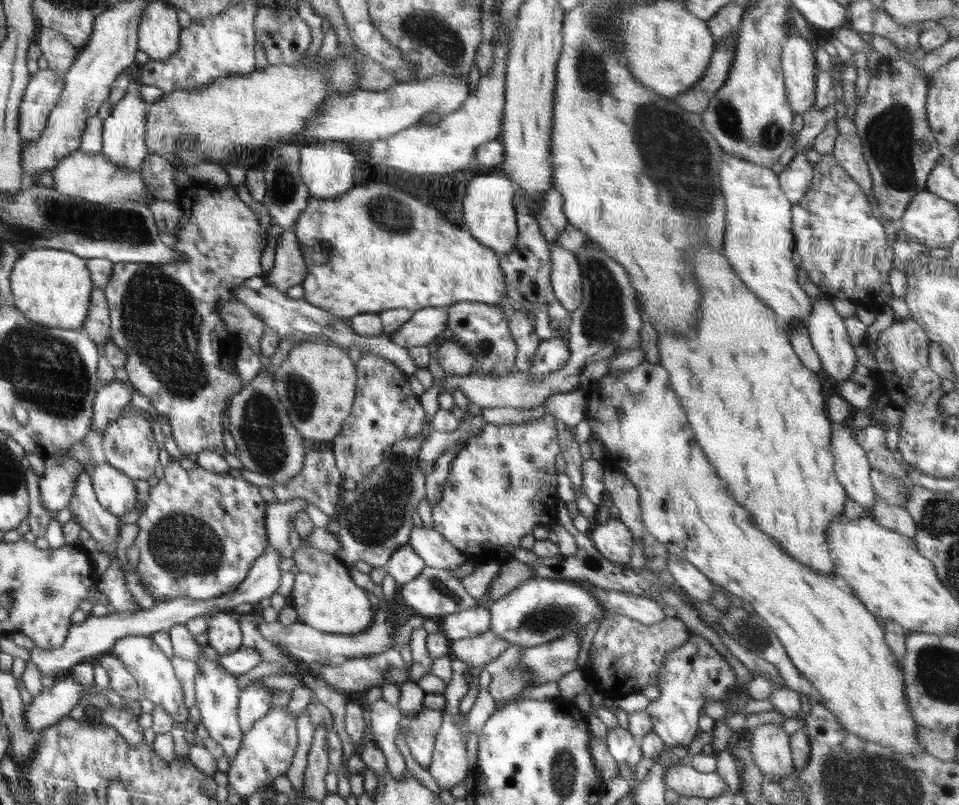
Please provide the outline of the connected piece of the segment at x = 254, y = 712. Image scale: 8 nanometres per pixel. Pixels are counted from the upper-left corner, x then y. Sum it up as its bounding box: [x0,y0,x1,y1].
[237,679,273,734]

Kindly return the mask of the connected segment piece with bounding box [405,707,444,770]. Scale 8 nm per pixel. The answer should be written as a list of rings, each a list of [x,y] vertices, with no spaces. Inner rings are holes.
[[[423,708],[418,716],[411,720],[406,732],[405,741],[410,748],[412,758],[426,770],[431,763],[436,735],[442,722],[443,712]]]

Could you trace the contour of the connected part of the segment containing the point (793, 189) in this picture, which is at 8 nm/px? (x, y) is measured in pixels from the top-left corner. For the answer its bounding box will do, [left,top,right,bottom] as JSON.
[778,151,813,204]

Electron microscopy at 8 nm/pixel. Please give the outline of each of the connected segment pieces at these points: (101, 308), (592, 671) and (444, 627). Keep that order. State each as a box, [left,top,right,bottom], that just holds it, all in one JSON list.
[[82,287,110,344],[583,612,690,700],[440,603,491,641]]

